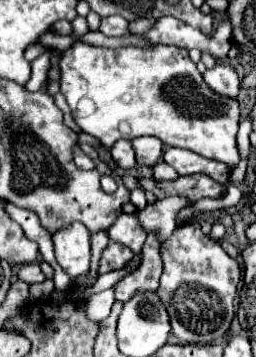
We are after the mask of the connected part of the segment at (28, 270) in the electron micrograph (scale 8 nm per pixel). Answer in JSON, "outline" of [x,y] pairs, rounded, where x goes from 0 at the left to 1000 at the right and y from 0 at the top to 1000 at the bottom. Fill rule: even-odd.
{"outline":[[[113,739],[113,745],[82,745],[74,779],[82,779],[90,790],[137,796],[137,790],[168,790],[168,784],[176,784],[176,768],[160,762],[160,751],[152,751],[145,739]]]}

